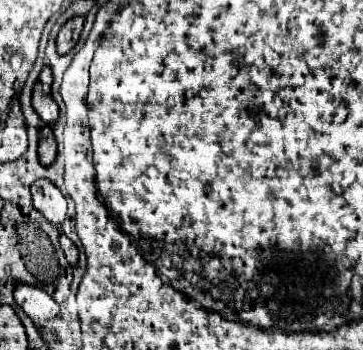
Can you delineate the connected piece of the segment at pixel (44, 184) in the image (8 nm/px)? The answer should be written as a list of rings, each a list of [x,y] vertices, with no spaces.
[[[38,179],[32,183],[30,191],[34,207],[40,209],[54,227],[60,227],[66,219],[66,197],[60,193],[60,189],[50,179]]]

